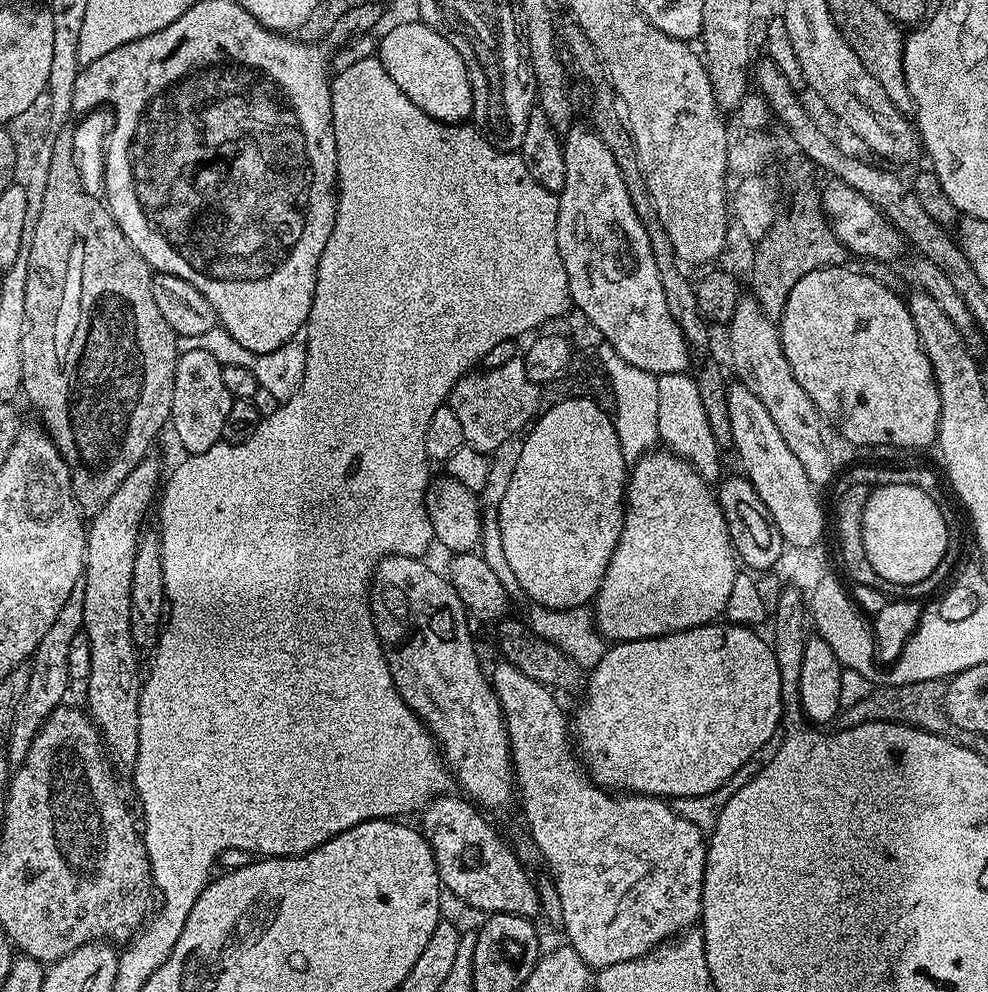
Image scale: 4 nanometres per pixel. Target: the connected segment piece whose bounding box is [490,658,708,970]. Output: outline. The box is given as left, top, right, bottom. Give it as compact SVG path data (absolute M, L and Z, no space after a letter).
M509 660L497 661L490 668L490 683L496 690L508 726L518 804L520 800L532 840L556 879L556 896L560 899L567 943L592 970L649 955L699 921L704 867L708 861L705 833L694 826L694 822L686 822L686 818L679 816L663 799L613 794L601 788L589 776L574 747L569 717L568 720L564 717L559 702L552 697L555 696L553 689L534 678L526 678Z

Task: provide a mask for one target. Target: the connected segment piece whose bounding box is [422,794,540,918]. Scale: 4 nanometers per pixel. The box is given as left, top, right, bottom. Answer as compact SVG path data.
M452 795L436 797L422 812L422 831L432 847L441 885L447 891L449 888L462 903L481 908L484 914L512 912L515 916L536 918L540 912L540 896L511 846L496 833L495 826L477 805Z

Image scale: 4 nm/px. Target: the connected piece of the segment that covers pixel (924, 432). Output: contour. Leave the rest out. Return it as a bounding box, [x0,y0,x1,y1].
[778,266,940,448]

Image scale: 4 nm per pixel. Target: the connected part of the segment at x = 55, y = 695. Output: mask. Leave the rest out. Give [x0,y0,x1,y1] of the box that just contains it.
[6,581,85,766]

